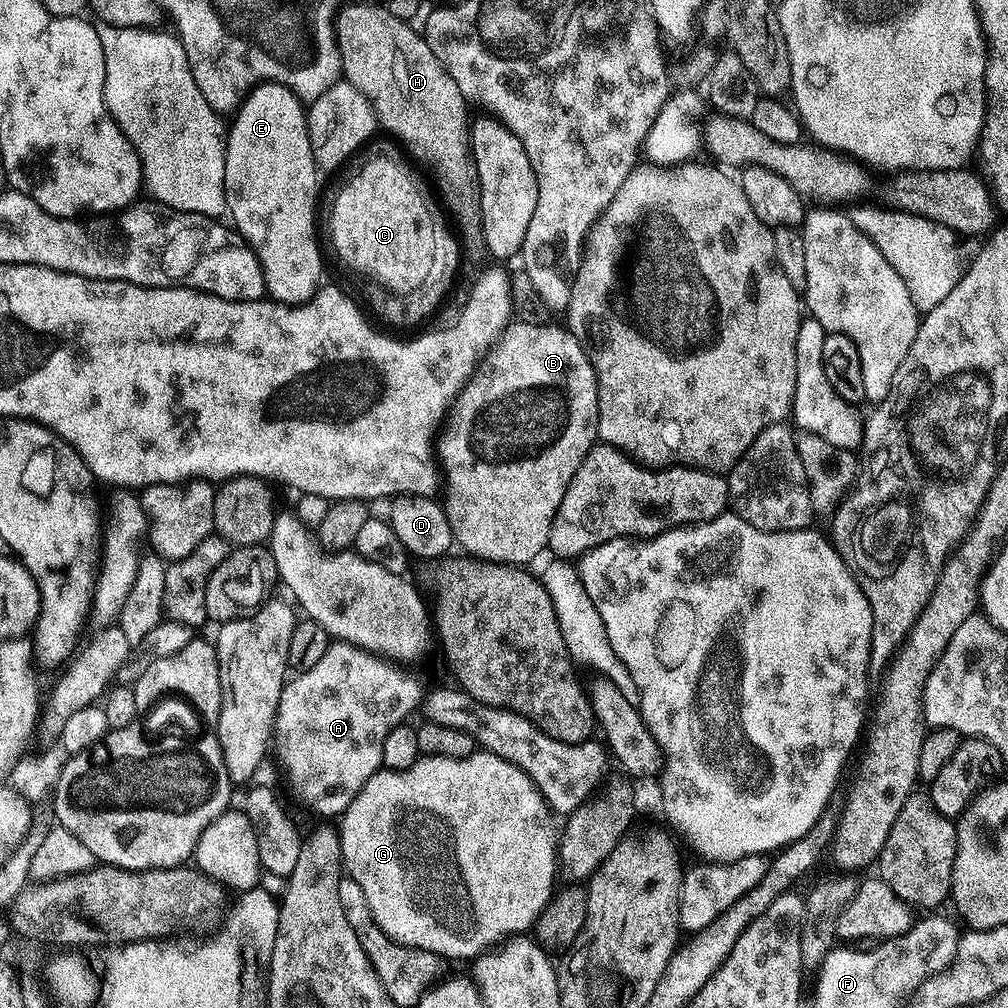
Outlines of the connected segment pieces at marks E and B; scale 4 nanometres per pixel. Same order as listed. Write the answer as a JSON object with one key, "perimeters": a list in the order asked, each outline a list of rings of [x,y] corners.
{"perimeters":[[[[261,82],[245,96],[231,120],[224,146],[227,215],[232,215],[231,223],[236,231],[256,251],[260,265],[264,267],[267,295],[281,304],[305,304],[322,287],[320,275],[324,272],[320,244],[316,241],[318,169],[314,162],[314,150],[310,146],[305,105],[283,82]]],[[[511,323],[505,329],[503,336],[496,341],[491,352],[483,361],[482,367],[468,382],[467,388],[460,393],[454,411],[447,419],[446,429],[441,444],[438,444],[438,458],[442,463],[446,480],[452,483],[456,493],[446,501],[446,511],[452,523],[455,543],[469,552],[469,557],[479,558],[490,564],[510,564],[513,566],[528,566],[528,563],[548,548],[550,526],[554,522],[554,514],[558,514],[558,506],[562,506],[562,494],[566,486],[570,486],[570,478],[578,474],[578,466],[582,466],[582,458],[597,443],[596,423],[598,422],[598,384],[596,371],[586,354],[586,350],[569,332],[567,327],[555,328],[552,324],[516,324]]]]}

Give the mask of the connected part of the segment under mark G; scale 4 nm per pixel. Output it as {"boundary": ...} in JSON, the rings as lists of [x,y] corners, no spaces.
{"boundary":[[[477,750],[466,758],[421,756],[414,762],[414,766],[410,766],[410,770],[376,772],[366,782],[366,786],[358,790],[354,802],[346,806],[344,815],[338,820],[342,868],[354,882],[358,882],[358,886],[362,886],[362,894],[366,894],[366,906],[370,906],[374,922],[378,922],[380,929],[394,942],[411,948],[421,948],[441,958],[449,956],[452,960],[471,961],[504,944],[509,938],[527,933],[552,899],[552,883],[557,883],[558,880],[558,832],[555,827],[552,829],[552,820],[554,821],[553,813],[532,779],[521,768],[498,758],[492,752]]]}

